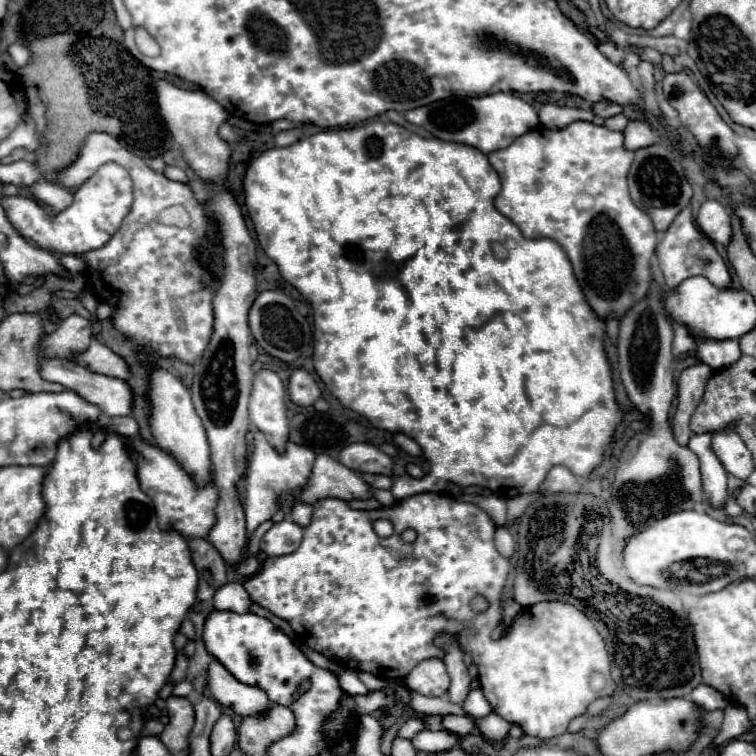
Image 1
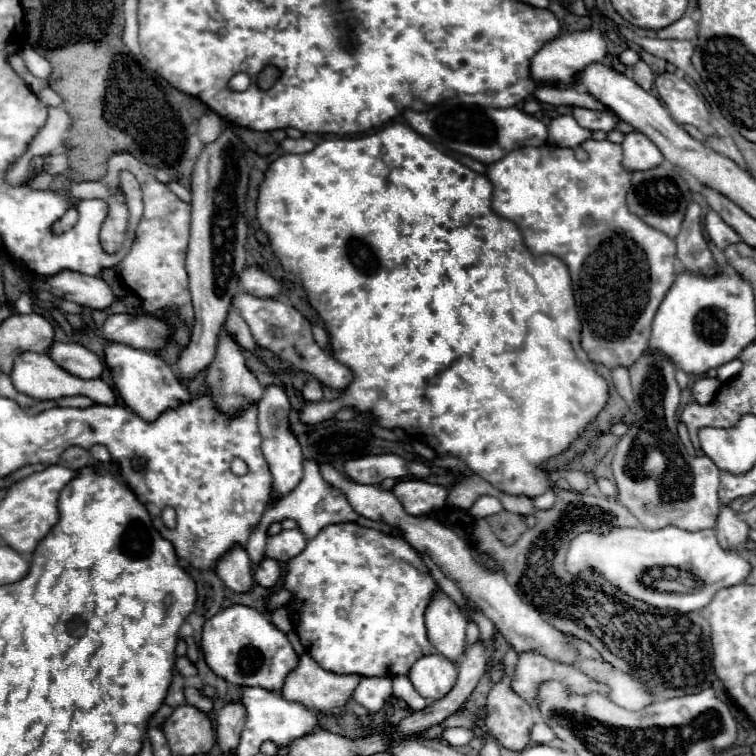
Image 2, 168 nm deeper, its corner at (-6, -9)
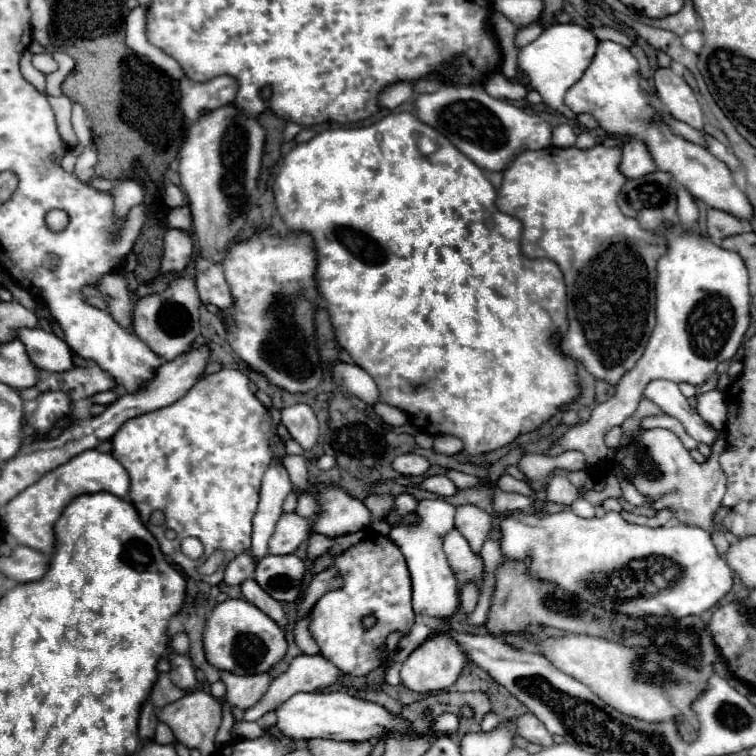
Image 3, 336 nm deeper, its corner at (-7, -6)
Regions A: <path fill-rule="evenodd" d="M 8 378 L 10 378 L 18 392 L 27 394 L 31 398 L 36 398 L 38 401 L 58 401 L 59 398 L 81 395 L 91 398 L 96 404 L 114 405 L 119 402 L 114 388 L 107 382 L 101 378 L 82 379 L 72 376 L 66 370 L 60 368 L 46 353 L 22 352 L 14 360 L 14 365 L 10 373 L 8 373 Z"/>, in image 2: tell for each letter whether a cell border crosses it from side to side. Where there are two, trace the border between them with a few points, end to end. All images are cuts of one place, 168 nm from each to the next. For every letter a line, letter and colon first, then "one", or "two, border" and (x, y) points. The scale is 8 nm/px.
A: one

